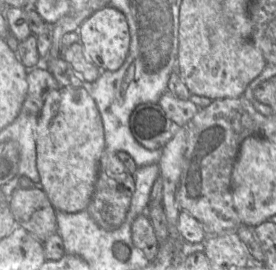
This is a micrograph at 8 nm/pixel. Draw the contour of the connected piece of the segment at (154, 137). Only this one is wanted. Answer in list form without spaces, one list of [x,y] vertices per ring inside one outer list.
[[[150,102],[133,110],[129,125],[137,142],[149,150],[162,149],[179,128],[158,103]]]

